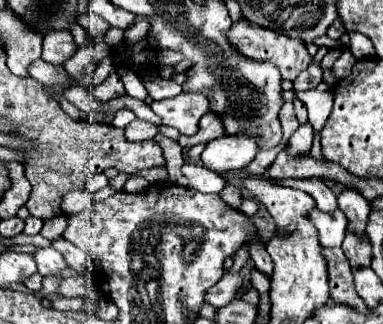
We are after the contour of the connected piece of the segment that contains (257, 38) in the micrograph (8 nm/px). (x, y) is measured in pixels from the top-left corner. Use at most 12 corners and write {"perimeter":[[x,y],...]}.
{"perimeter":[[251,26],[227,40],[245,58],[273,62],[293,82],[311,62],[305,42]]}

